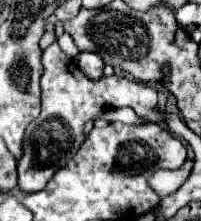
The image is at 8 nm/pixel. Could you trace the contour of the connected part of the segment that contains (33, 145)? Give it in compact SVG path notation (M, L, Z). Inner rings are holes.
M54 42L42 54L42 112L30 122L24 134L22 158L18 160L18 188L22 192L38 192L44 190L48 180L76 154L80 144L84 142L82 126L88 120L94 120L108 108L130 106L138 116L148 116L150 120L158 120L158 114L152 110L158 102L158 94L154 86L130 80L122 74L102 76L100 80L88 80L74 58L66 56L60 46Z

